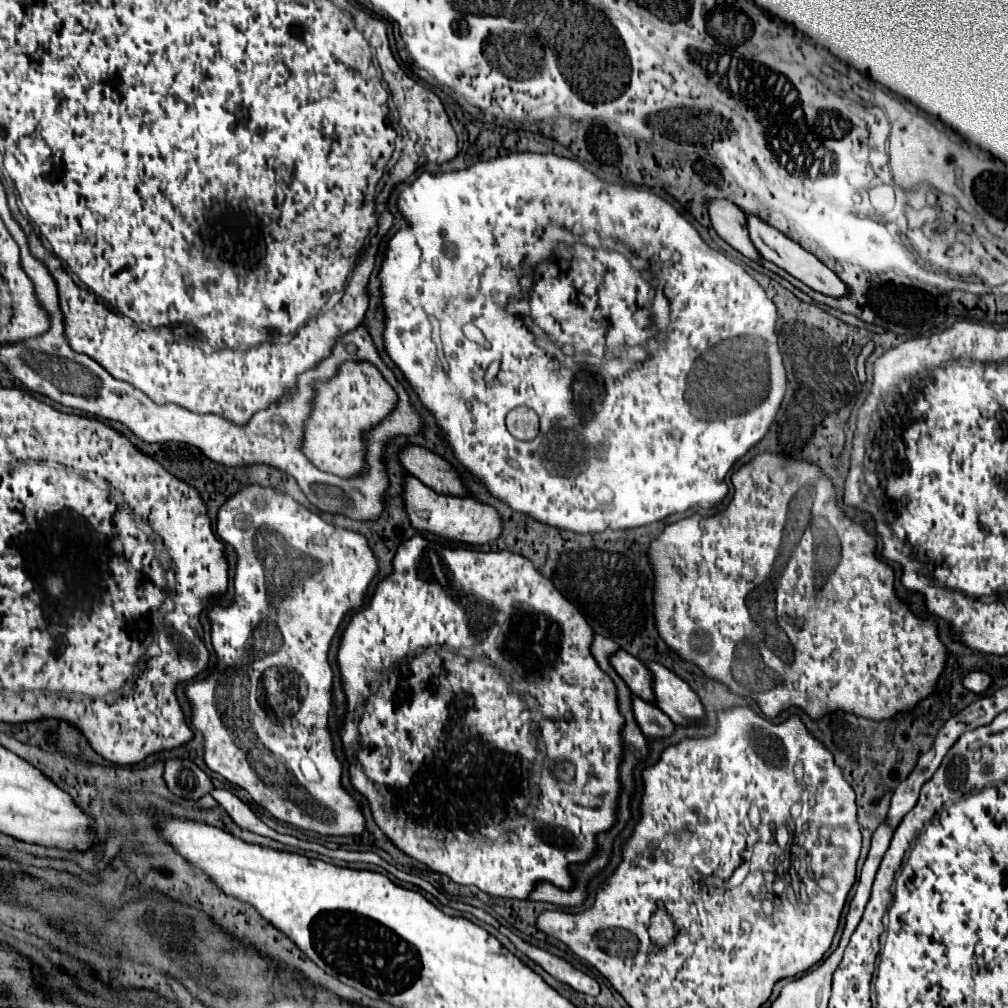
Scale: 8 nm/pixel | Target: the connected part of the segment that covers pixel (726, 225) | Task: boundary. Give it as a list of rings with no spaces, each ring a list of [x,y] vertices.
[[[716,200],[708,204],[708,212],[714,230],[724,242],[728,242],[734,250],[738,250],[742,256],[750,258],[752,262],[762,264],[762,256],[758,254],[758,250],[752,246],[752,240],[748,238],[746,214],[738,206],[726,200]]]

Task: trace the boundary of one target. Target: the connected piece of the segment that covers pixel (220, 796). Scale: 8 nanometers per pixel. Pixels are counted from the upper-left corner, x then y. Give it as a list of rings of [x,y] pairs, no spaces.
[[[212,790],[212,798],[230,814],[230,818],[242,828],[242,830],[248,830],[248,832],[254,832],[254,834],[260,834],[260,836],[268,836],[276,842],[282,842],[286,846],[294,846],[294,848],[300,848],[300,850],[312,850],[312,852],[318,852],[318,854],[326,854],[330,856],[332,850],[320,846],[320,844],[314,844],[314,842],[304,842],[304,840],[298,840],[294,836],[284,836],[284,834],[278,834],[274,832],[272,828],[268,828],[240,798],[236,798],[232,792],[228,790]]]

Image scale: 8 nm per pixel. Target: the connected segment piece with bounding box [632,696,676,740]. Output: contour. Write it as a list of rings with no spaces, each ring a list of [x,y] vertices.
[[[638,696],[632,698],[632,706],[634,706],[634,716],[638,726],[642,728],[642,732],[648,738],[660,740],[660,738],[668,738],[674,732],[674,722],[658,708],[658,706],[650,706],[648,702],[640,700]]]

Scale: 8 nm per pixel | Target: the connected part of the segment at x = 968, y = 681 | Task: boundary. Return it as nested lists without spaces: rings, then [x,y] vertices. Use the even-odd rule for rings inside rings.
[[[970,672],[964,678],[964,686],[976,694],[982,694],[992,686],[992,678],[986,672]]]

